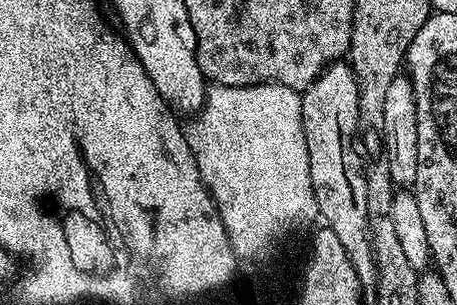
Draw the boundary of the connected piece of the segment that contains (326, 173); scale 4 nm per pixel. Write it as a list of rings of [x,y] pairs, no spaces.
[[[335,63],[327,65],[322,74],[301,94],[302,121],[304,139],[307,140],[308,165],[311,168],[312,191],[318,204],[318,217],[324,222],[325,228],[336,231],[337,238],[344,245],[348,259],[363,287],[374,284],[375,272],[370,256],[370,239],[368,236],[368,199],[366,198],[366,175],[364,164],[354,150],[354,136],[359,136],[358,123],[358,84],[349,64]]]

